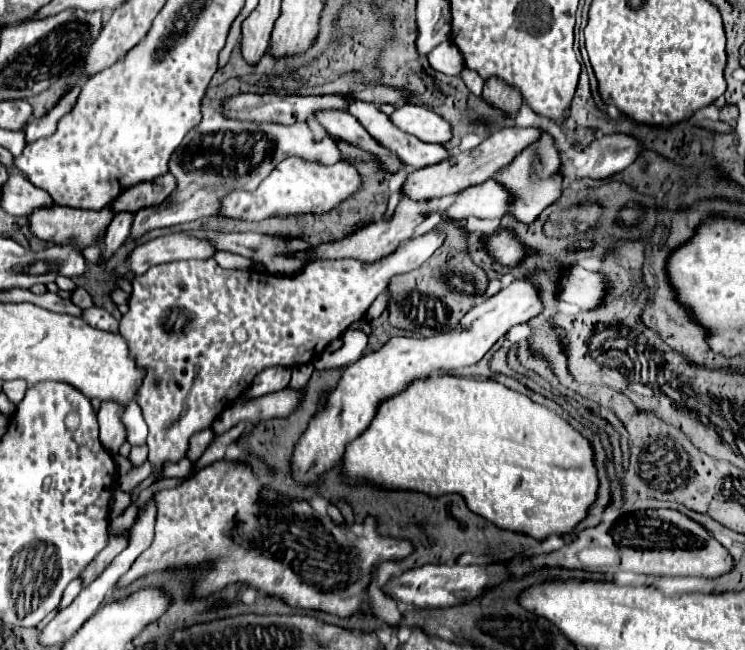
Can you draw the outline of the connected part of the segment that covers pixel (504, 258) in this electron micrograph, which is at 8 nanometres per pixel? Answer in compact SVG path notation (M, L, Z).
M503 227L493 235L483 235L481 239L483 249L503 267L515 269L521 263L525 263L525 257L529 251L525 249L523 241L517 237L517 233L511 227Z

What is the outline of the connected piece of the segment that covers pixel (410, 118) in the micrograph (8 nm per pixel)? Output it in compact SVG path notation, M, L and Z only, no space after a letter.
M403 105L389 117L401 131L415 135L425 143L447 143L451 139L449 123L423 105Z

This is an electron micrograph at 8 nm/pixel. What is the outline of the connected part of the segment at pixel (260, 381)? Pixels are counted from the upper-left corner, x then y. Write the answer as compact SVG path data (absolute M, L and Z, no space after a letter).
M271 367L261 371L261 375L255 377L253 385L247 389L247 397L261 397L279 389L285 389L291 381L291 369L289 367Z

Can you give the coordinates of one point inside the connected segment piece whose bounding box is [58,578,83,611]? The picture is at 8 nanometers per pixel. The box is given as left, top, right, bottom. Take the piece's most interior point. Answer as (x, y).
(73, 589)

